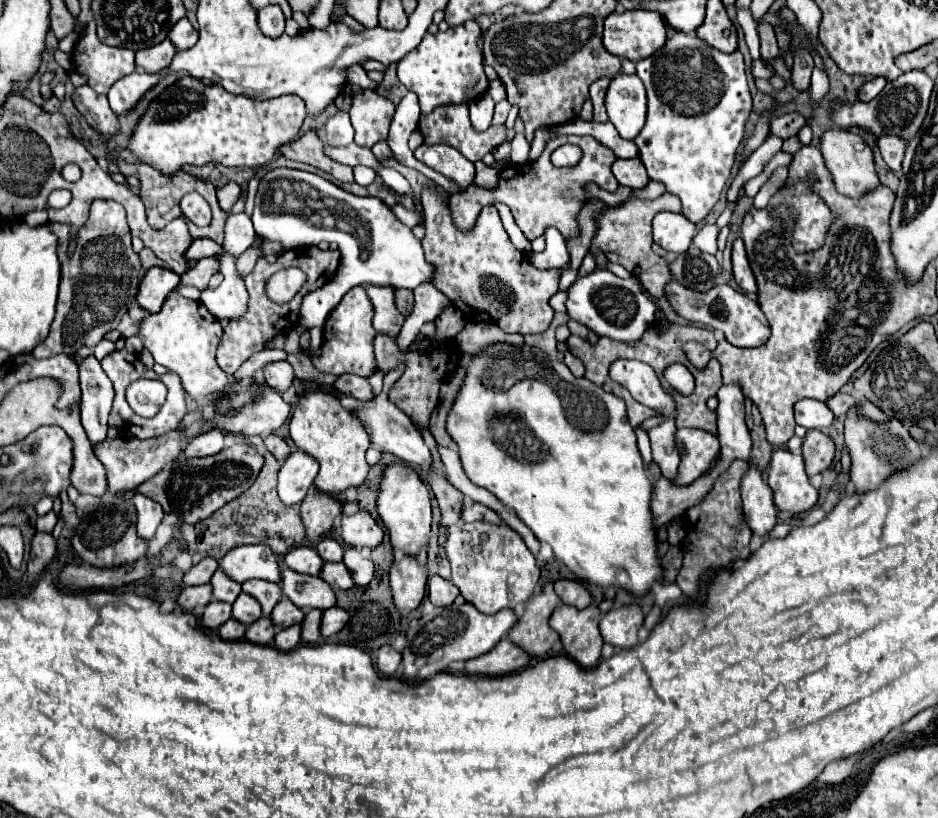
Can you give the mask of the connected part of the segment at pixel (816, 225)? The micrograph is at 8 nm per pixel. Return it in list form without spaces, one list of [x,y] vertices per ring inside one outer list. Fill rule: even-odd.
[[[797,184],[797,188],[785,188],[785,192],[777,190],[769,208],[773,210],[781,204],[797,212],[797,224],[793,226],[793,244],[797,252],[821,248],[833,216],[825,202],[815,192],[809,192],[809,184]]]

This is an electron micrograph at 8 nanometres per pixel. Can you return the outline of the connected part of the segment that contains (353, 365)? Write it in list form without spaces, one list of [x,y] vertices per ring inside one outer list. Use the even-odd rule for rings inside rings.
[[[363,286],[351,288],[339,306],[329,314],[325,326],[323,326],[323,346],[319,354],[313,354],[313,366],[321,372],[331,372],[335,376],[343,374],[357,374],[357,376],[369,376],[375,372],[375,354],[373,354],[373,304],[367,298]]]

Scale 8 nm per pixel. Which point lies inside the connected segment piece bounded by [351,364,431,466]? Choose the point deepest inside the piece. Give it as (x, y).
(389, 429)

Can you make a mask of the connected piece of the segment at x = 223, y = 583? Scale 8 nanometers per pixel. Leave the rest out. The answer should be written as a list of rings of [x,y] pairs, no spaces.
[[[217,570],[211,578],[211,586],[213,586],[213,598],[221,600],[221,602],[229,602],[233,604],[235,598],[241,592],[241,584],[233,582],[229,576],[225,576],[225,572]]]

